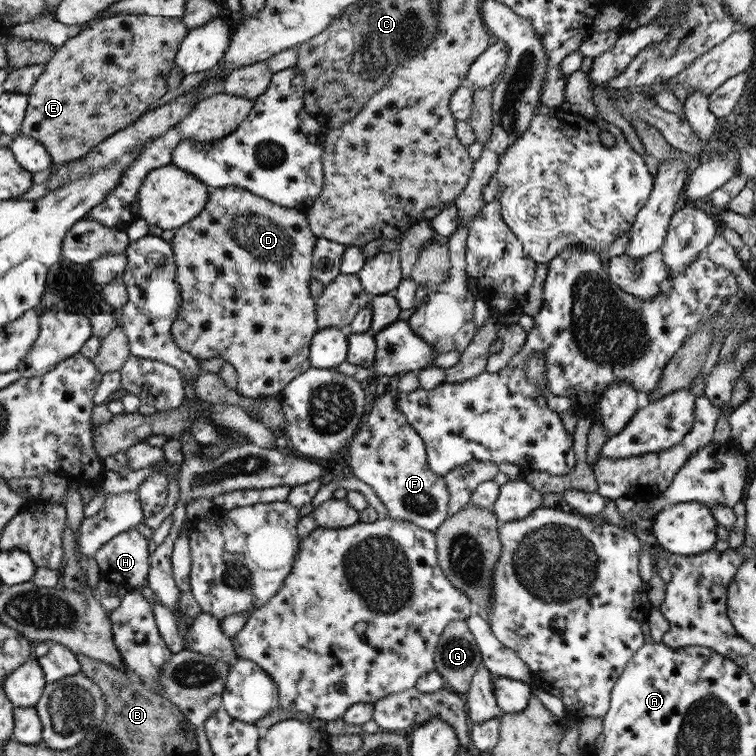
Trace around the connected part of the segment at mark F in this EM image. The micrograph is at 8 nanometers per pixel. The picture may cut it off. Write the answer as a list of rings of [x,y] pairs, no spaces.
[[[379,393],[365,423],[346,446],[346,451],[343,450],[346,466],[357,480],[372,486],[388,509],[389,518],[410,521],[424,530],[436,531],[449,516],[446,480],[430,470],[425,444],[398,409],[396,395]]]

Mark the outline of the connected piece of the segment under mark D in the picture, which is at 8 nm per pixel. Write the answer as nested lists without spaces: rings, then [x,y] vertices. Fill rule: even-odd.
[[[228,186],[224,188],[211,189],[209,202],[198,217],[186,222],[180,228],[174,229],[174,236],[171,239],[174,254],[177,260],[177,282],[181,286],[182,302],[178,310],[178,316],[173,322],[170,333],[174,336],[174,342],[180,349],[186,351],[193,358],[198,360],[222,358],[234,366],[238,374],[237,392],[245,398],[262,398],[278,396],[285,389],[293,378],[306,373],[312,368],[309,352],[313,337],[318,332],[317,306],[310,296],[310,270],[313,270],[312,250],[316,248],[316,235],[310,230],[309,219],[306,213],[280,206],[278,203],[270,202],[269,199],[252,194],[249,190]]]

